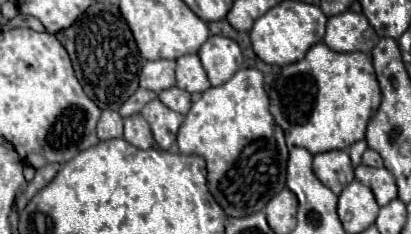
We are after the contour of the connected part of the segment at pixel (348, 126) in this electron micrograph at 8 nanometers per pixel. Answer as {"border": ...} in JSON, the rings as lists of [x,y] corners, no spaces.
{"border":[[[316,43],[302,61],[284,65],[276,77],[276,105],[272,115],[276,123],[284,129],[286,143],[308,149],[310,153],[322,153],[332,149],[348,151],[352,143],[364,139],[366,125],[380,105],[380,87],[372,67],[372,61],[366,53],[336,53],[324,43]]]}

